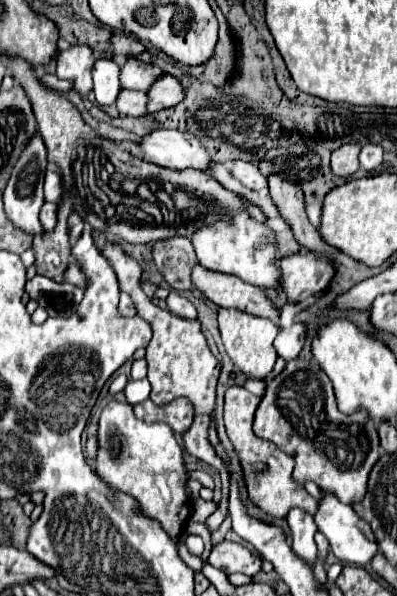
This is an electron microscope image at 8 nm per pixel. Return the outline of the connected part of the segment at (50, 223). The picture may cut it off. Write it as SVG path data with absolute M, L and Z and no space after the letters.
M43 203L41 213L39 213L39 221L43 223L45 231L51 231L51 227L55 227L55 223L57 223L57 207L55 207L55 203Z

